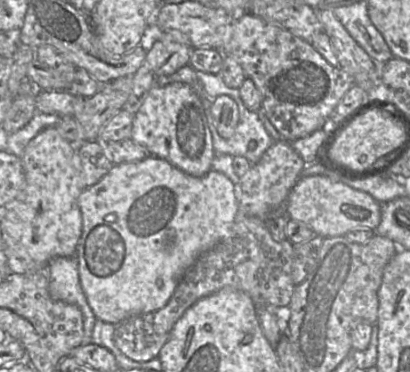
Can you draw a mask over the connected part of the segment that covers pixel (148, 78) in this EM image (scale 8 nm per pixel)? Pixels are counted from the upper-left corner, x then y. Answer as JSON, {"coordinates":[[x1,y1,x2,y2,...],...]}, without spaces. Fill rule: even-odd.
{"coordinates":[[152,25,140,46,147,50,147,54,142,66,131,76,131,96,142,98,156,86,159,77,173,74,189,65,192,49,163,37,160,30]]}

